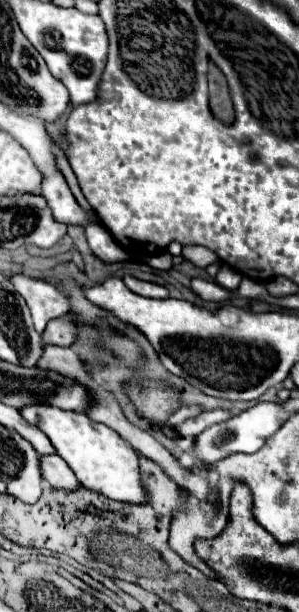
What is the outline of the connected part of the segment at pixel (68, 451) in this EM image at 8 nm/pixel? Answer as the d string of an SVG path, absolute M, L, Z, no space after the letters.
M42 403L26 405L20 409L20 415L28 423L36 425L42 433L46 433L56 453L68 463L68 467L76 473L78 481L84 487L102 493L114 501L126 501L126 503L146 501L146 493L140 483L136 451L128 443L124 443L124 439L116 431L112 431L102 423L94 423L90 417L86 417L86 413L64 411L54 405L42 405Z

